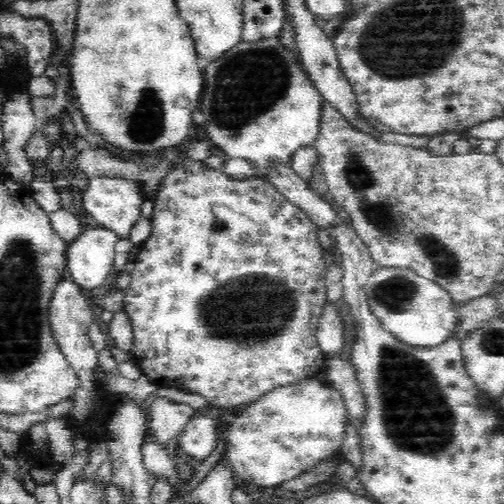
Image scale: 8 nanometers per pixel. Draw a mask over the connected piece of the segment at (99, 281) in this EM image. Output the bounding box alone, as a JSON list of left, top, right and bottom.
[66,224,116,290]

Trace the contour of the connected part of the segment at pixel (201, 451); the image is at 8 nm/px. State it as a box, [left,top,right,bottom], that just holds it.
[180,416,218,460]

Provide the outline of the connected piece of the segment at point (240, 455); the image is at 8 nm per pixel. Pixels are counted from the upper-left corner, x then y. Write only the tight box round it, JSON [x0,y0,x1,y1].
[226,378,348,490]

